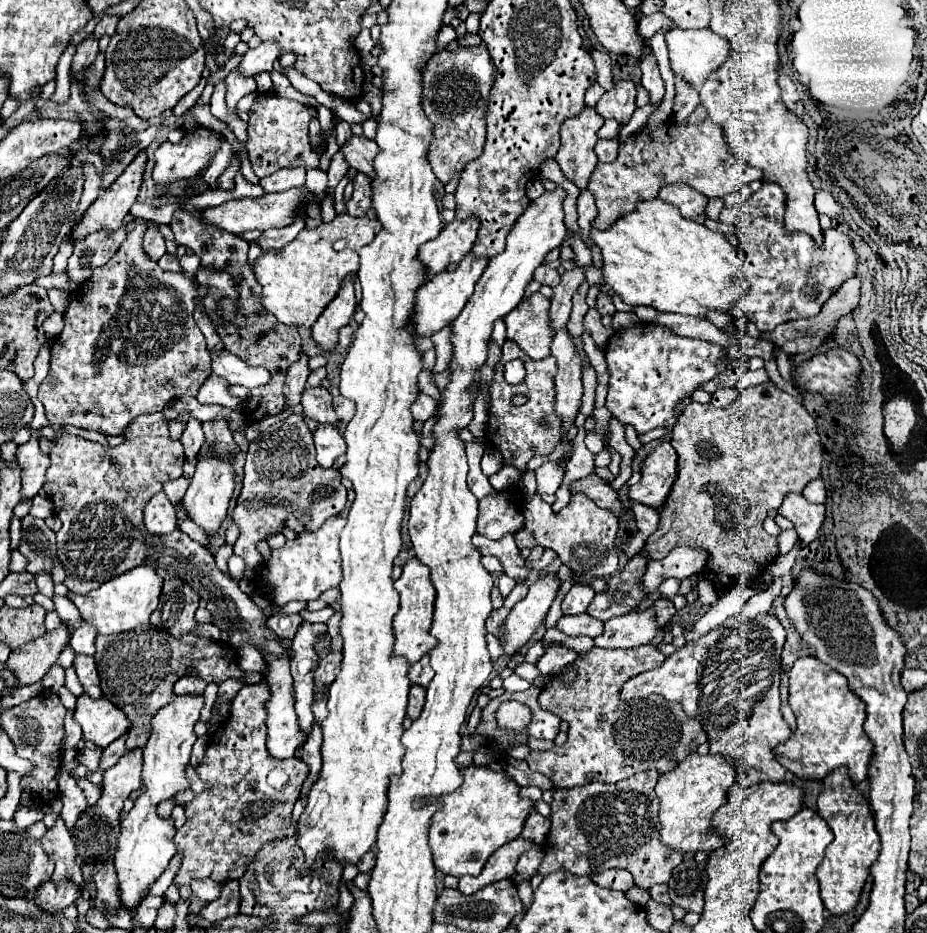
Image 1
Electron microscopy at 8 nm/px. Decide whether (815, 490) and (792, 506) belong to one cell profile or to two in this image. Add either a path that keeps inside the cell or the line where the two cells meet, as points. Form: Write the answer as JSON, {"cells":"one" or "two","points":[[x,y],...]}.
{"cells":"two","points":[[802,493],[810,502],[821,505],[824,504]]}

